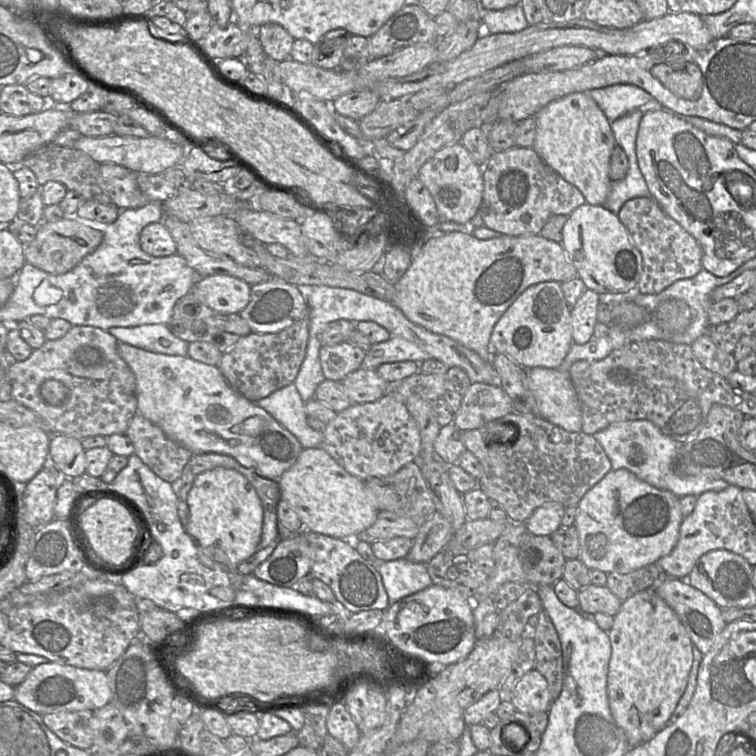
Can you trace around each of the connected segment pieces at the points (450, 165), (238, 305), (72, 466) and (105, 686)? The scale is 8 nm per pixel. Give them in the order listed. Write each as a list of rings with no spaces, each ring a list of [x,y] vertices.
[[[462,143],[441,148],[420,168],[417,177],[432,195],[440,221],[465,225],[479,212],[484,192],[483,166],[478,165]]]
[[[230,275],[200,277],[192,293],[212,310],[222,314],[240,313],[250,300],[251,286]]]
[[[52,434],[49,464],[62,478],[73,479],[86,473],[85,450],[81,440],[63,434]]]
[[[48,662],[32,668],[25,680],[15,687],[14,699],[41,715],[81,710],[94,711],[111,702],[111,689],[107,671]]]

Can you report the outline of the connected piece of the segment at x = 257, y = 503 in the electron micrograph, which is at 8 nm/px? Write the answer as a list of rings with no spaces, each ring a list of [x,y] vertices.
[[[216,467],[198,474],[187,497],[189,521],[186,532],[192,537],[198,547],[200,562],[214,570],[239,573],[238,565],[257,552],[262,526],[263,507],[254,487],[241,473],[234,469]]]

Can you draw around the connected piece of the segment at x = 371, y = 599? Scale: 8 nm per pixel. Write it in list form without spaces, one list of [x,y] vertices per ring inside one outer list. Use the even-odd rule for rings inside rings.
[[[305,529],[302,533],[314,551],[310,576],[320,579],[331,588],[340,603],[340,610],[346,613],[358,613],[364,610],[386,611],[388,609],[389,598],[379,571],[355,548],[342,539]]]

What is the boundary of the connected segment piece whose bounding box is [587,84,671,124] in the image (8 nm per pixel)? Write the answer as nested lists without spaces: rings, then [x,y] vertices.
[[[616,84],[592,89],[587,94],[598,104],[610,124],[636,109],[641,109],[643,113],[658,109],[671,111],[660,105],[648,92],[635,85]]]

